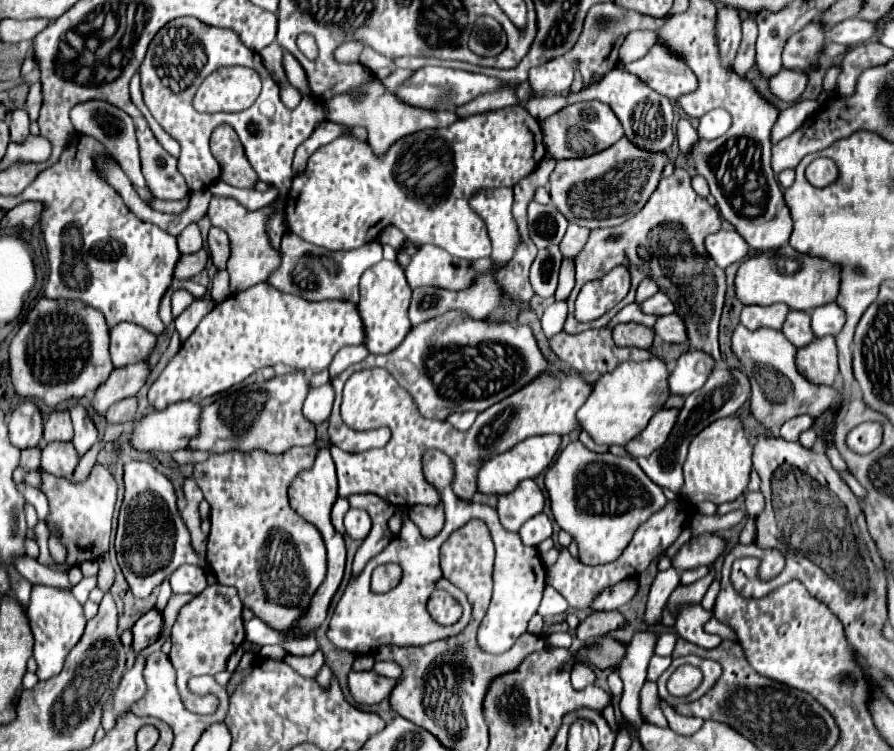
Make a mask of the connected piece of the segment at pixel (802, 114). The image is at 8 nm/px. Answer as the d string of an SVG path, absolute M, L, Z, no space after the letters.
M802 100L802 102L792 104L790 108L786 108L786 110L778 116L778 120L776 120L774 128L772 128L772 144L780 142L782 138L786 138L786 136L790 136L792 132L796 132L810 116L814 116L814 112L816 112L818 108L820 108L820 106L818 106L816 100Z

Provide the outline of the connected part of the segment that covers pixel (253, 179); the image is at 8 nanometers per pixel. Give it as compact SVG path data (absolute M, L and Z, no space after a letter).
M224 124L212 132L210 150L218 160L218 164L222 166L222 172L220 172L222 182L236 188L246 188L246 190L256 188L258 174L250 168L250 162L246 160L242 144L230 126Z

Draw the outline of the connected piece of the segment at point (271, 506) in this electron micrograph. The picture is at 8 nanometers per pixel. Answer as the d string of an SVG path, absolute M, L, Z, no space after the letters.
M318 446L290 448L284 454L268 454L262 450L254 452L224 452L210 454L206 462L194 466L194 480L204 492L204 498L210 502L210 536L206 560L220 584L234 586L240 594L240 600L250 608L258 618L262 618L272 628L284 632L288 630L308 606L312 594L322 584L326 576L326 546L324 540L308 520L298 516L288 502L288 488L292 480L308 470L318 454Z

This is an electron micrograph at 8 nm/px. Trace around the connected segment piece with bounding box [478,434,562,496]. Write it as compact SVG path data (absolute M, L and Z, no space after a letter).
M546 434L546 436L534 436L534 438L526 438L522 442L518 442L514 448L506 450L504 454L498 454L490 460L486 460L478 472L478 490L484 494L506 494L512 492L516 488L518 482L526 480L526 478L536 478L538 474L542 474L550 462L554 460L558 448L560 448L562 438L556 434Z

